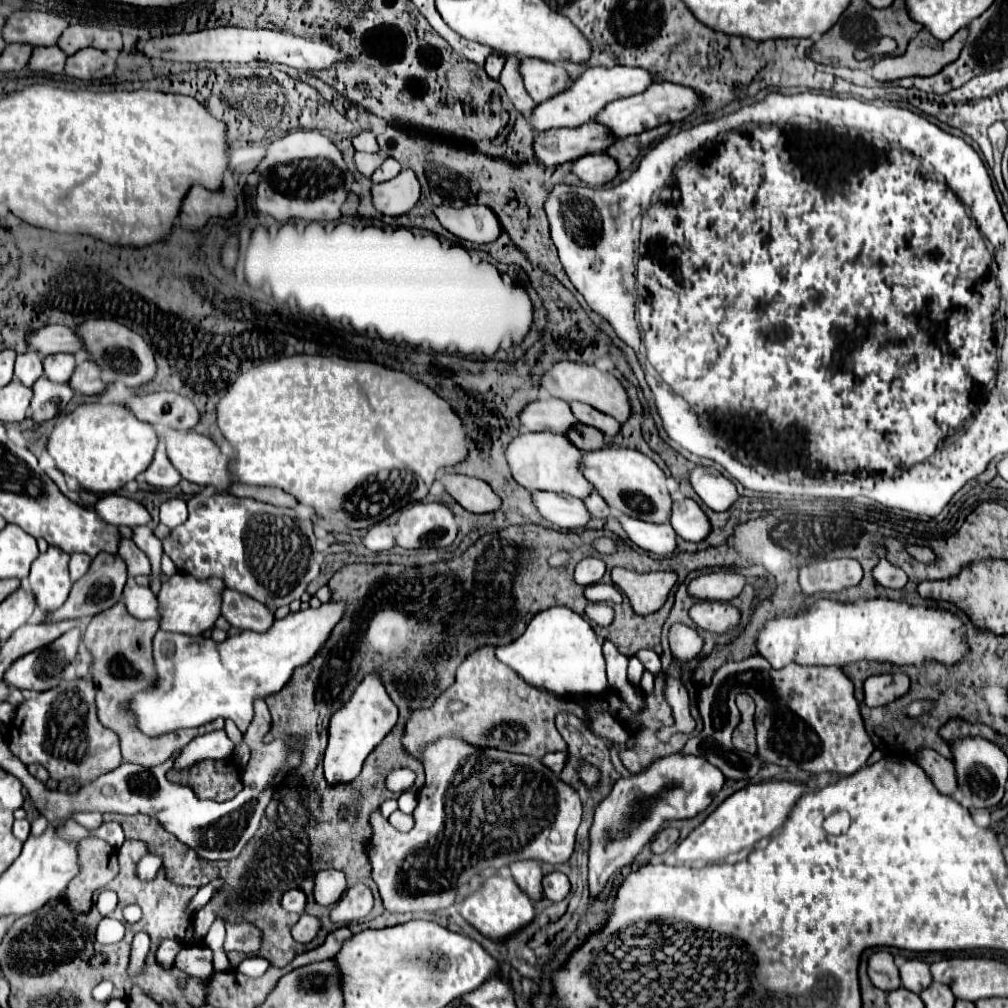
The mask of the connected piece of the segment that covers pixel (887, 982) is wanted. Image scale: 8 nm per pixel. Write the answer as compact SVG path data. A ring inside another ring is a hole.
M874 952L868 960L868 978L870 982L884 990L884 992L890 992L890 990L896 990L900 988L900 976L898 976L898 968L894 966L894 958L890 952Z

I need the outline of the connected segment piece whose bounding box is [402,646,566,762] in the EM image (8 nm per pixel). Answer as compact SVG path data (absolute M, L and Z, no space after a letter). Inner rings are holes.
M484 646L466 656L458 666L456 682L442 692L430 708L420 708L410 714L402 736L402 748L418 762L424 762L422 752L428 744L440 738L462 738L476 748L496 748L542 758L548 752L566 750L566 744L554 726L554 716L560 710L564 710L564 702L528 686L512 668L496 660L492 646ZM450 698L462 700L466 704L464 712L450 716L446 712L446 702ZM424 712L428 712L428 716L424 716Z

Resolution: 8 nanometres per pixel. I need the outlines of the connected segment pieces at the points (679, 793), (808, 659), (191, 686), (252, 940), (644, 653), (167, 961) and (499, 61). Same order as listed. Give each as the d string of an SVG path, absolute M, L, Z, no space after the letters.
M680 754L656 760L646 772L634 774L632 778L618 778L610 796L596 808L590 830L590 904L598 900L598 894L606 888L616 870L632 864L634 856L650 842L666 820L692 818L706 810L722 784L724 774L706 762L706 758Z
M818 598L806 612L768 620L756 636L754 654L764 656L776 670L792 662L810 666L846 666L862 660L892 666L918 666L930 660L944 666L958 666L968 656L968 648L962 620L948 610L912 606L890 598L866 598L854 602Z
M326 602L316 610L290 612L266 632L242 630L224 642L158 630L152 641L156 682L136 692L120 708L132 714L136 730L148 738L160 738L182 728L198 728L216 718L234 720L238 730L246 734L254 720L254 700L266 700L266 696L280 692L294 668L312 660L312 654L320 650L324 638L328 638L332 626L340 620L342 610L340 602Z
M226 922L226 940L224 952L244 952L256 954L262 946L262 932L250 922Z
M640 650L638 658L642 660L644 668L656 678L662 672L662 664L660 664L660 656L654 650Z
M172 940L162 942L160 948L158 948L158 962L168 968L174 962L174 958L176 958L178 952L180 952L180 944L178 942L172 942Z
M490 54L488 58L486 58L486 72L488 72L488 76L490 78L498 78L498 74L502 72L502 68L504 68L504 62L506 62L506 56L504 54Z

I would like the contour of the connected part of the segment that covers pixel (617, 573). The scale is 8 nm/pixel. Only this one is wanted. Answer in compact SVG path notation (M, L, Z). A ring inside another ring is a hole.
M626 568L612 570L612 582L626 592L630 604L638 615L648 615L659 610L666 602L678 574L672 570L660 572L632 572Z

